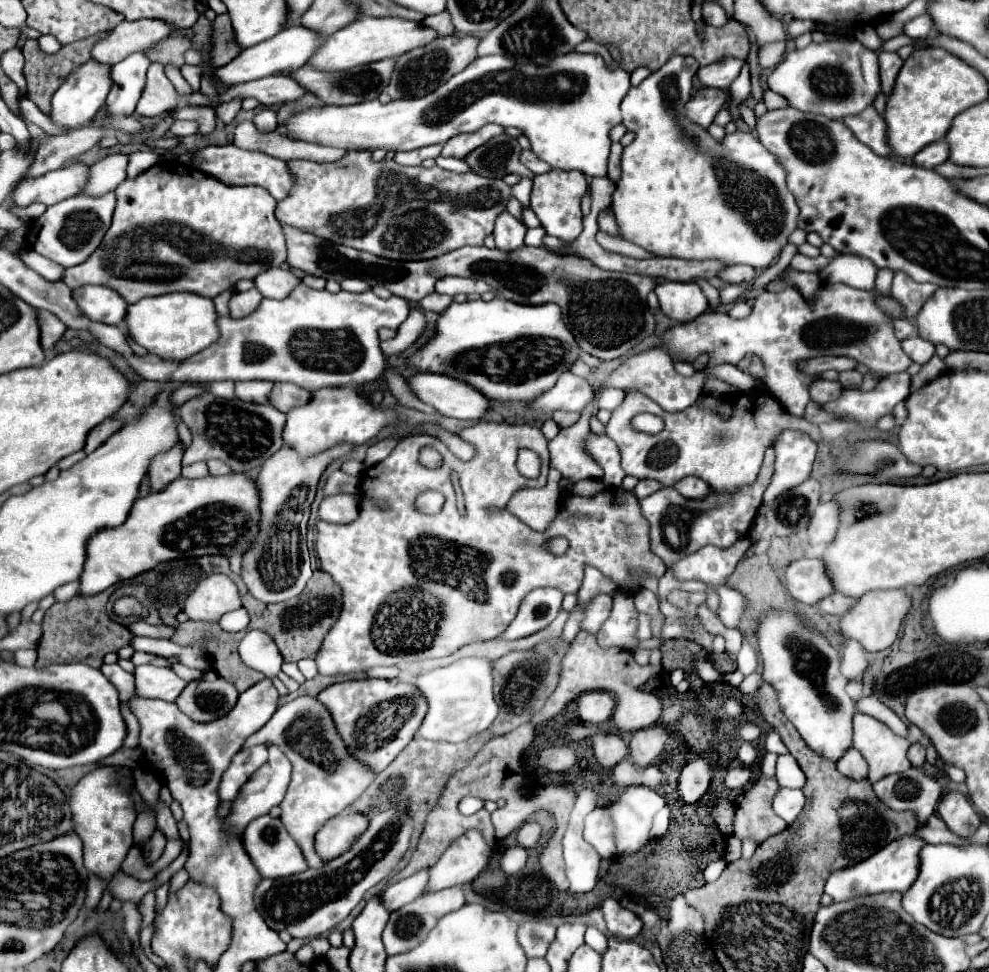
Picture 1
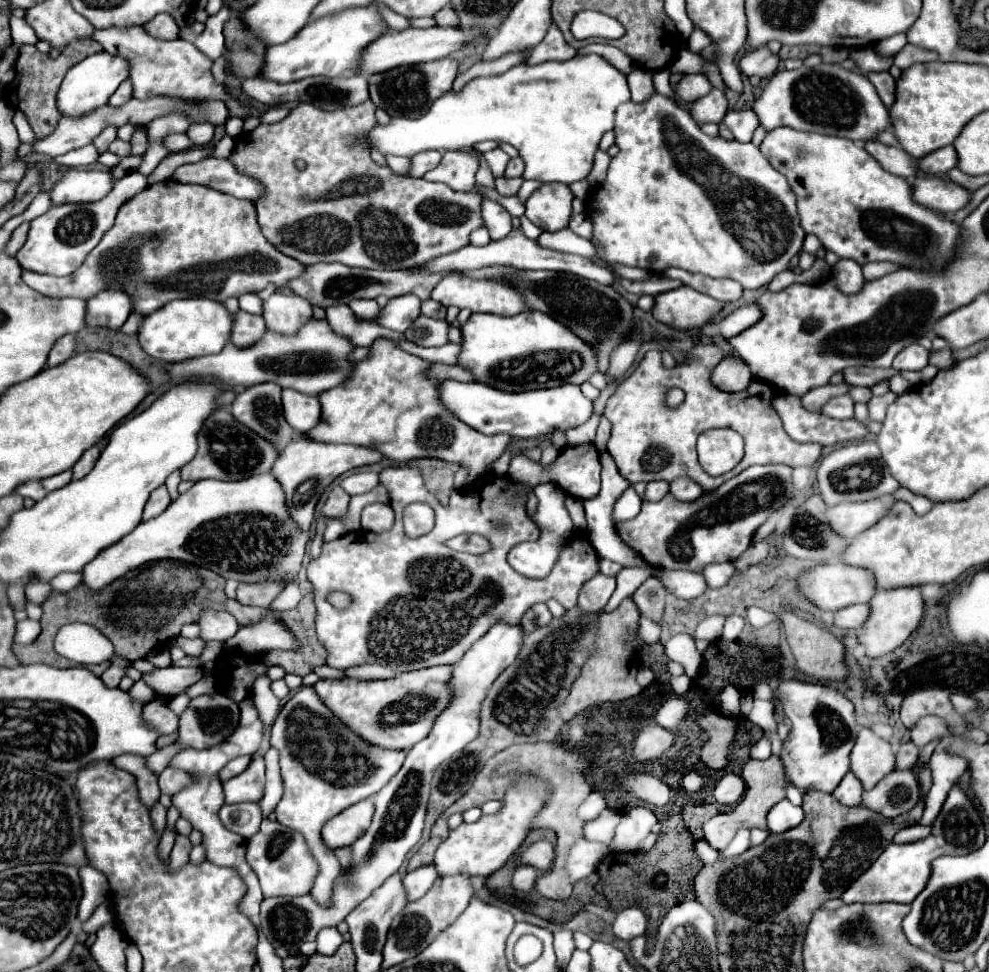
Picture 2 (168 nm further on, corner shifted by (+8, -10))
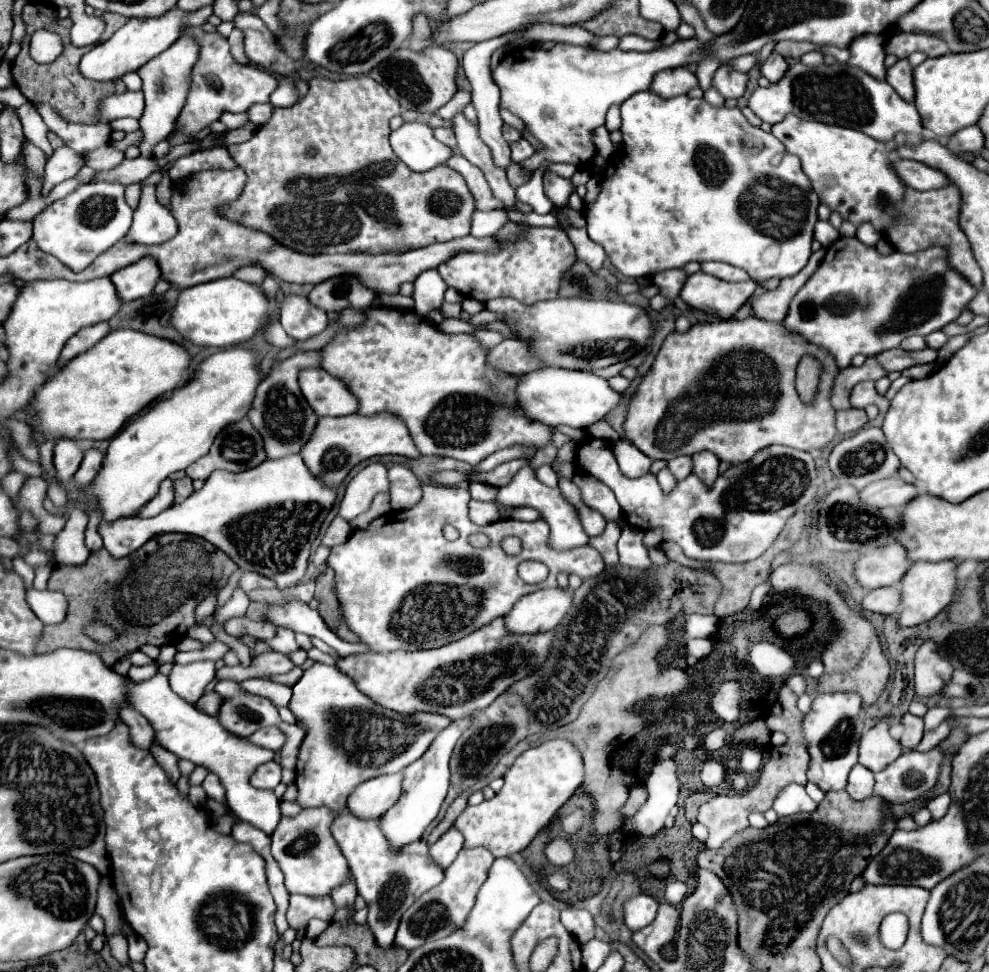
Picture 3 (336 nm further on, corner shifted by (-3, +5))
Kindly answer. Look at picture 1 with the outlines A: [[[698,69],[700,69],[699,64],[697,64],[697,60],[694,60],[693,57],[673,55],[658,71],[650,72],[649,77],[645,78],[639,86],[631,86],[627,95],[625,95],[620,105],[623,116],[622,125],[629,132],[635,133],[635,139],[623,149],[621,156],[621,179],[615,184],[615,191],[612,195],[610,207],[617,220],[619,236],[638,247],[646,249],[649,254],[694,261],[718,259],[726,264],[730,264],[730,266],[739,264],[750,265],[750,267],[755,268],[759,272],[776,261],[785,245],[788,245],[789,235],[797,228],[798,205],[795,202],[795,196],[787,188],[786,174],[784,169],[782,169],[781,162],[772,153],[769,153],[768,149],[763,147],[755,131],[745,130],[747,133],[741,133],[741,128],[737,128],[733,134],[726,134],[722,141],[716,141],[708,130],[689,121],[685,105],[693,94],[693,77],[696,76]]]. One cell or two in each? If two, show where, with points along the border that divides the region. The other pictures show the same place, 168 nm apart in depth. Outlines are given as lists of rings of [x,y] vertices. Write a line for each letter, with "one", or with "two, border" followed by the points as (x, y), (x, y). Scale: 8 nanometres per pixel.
A: one

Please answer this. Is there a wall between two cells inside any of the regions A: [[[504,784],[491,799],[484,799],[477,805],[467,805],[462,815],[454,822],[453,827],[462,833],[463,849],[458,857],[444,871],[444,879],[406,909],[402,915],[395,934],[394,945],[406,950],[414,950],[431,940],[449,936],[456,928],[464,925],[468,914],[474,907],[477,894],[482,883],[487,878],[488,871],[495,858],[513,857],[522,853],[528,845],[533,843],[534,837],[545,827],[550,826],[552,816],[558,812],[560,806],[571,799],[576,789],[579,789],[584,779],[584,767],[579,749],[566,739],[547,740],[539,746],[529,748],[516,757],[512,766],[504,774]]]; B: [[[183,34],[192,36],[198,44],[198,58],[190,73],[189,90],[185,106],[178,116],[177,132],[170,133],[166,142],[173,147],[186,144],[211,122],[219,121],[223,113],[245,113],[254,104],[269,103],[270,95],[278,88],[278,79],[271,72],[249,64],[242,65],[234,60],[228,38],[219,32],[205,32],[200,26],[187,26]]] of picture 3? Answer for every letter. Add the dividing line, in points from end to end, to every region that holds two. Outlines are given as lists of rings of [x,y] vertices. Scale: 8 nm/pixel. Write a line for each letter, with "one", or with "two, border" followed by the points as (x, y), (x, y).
A: two, border (463, 849), (483, 846), (495, 857)
B: one

